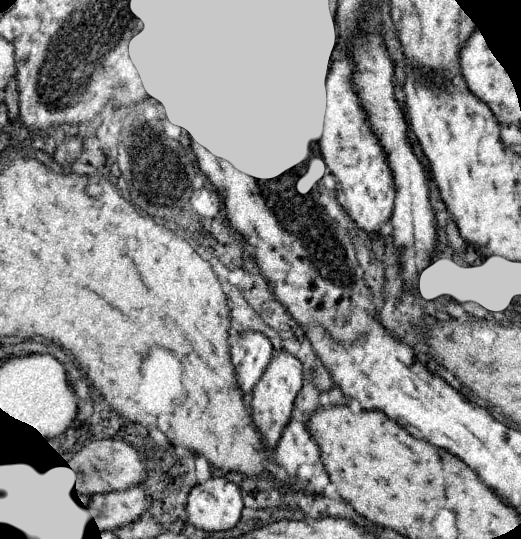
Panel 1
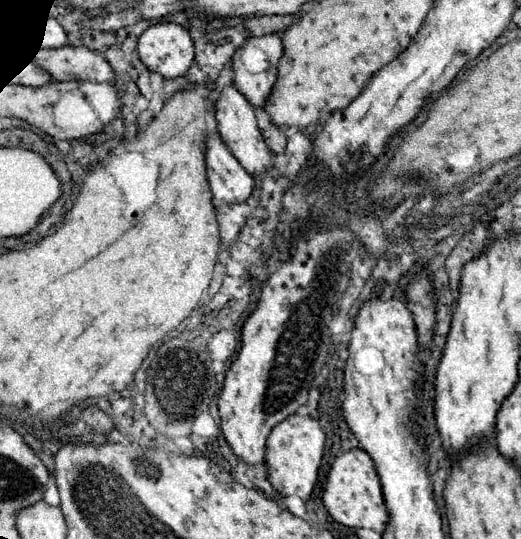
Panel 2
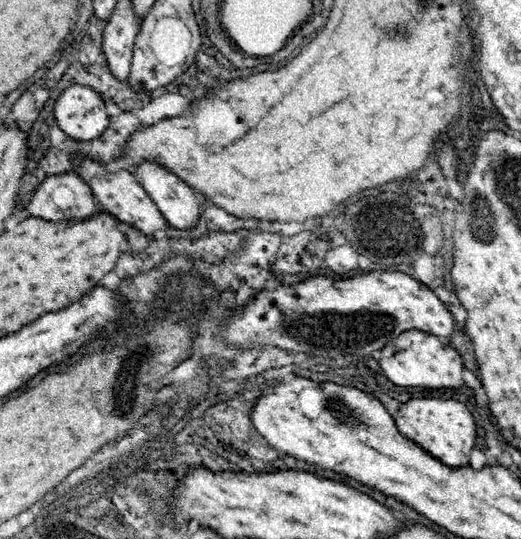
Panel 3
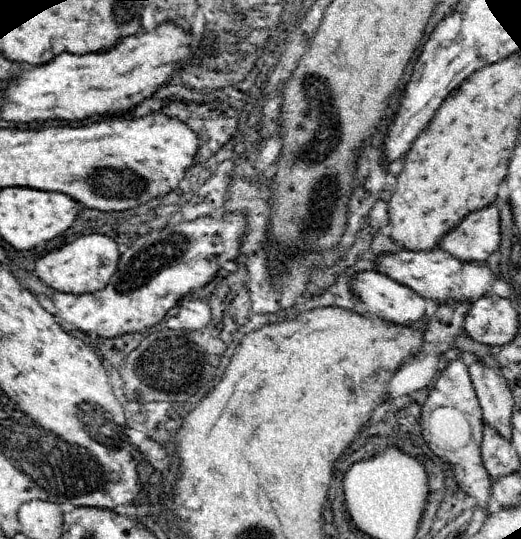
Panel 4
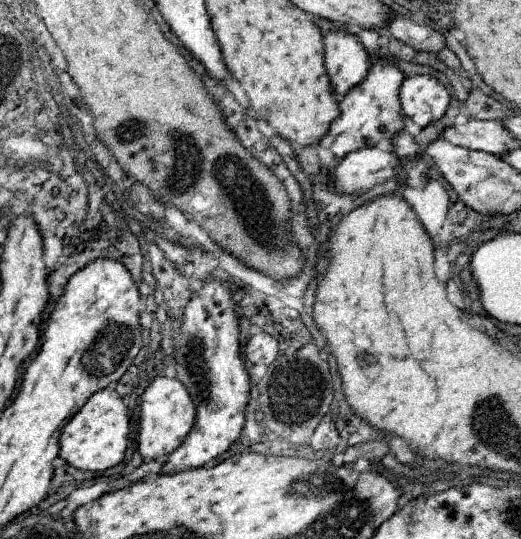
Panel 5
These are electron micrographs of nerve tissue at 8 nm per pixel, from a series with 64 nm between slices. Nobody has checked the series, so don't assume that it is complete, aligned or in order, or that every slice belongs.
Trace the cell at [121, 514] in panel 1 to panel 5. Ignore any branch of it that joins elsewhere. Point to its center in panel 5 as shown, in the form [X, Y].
[490, 137]

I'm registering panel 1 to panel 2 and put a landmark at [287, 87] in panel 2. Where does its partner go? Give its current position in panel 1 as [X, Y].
[326, 441]

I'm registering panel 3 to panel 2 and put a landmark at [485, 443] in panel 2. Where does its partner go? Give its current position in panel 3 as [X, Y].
[353, 538]

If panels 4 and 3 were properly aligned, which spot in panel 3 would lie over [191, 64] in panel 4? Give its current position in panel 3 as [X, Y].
[225, 484]

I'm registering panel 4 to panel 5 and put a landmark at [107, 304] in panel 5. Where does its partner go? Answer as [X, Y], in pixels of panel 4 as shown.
[150, 157]

